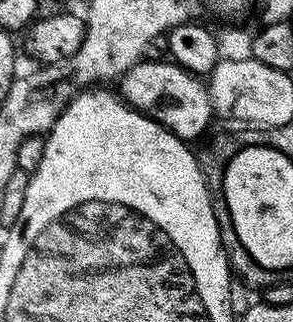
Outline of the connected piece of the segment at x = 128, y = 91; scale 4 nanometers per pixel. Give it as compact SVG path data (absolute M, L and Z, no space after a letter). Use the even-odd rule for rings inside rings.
M168 58L162 60L137 60L119 81L119 95L131 108L146 114L155 114L155 119L164 128L186 142L193 142L215 120L209 89L202 77L194 76Z

